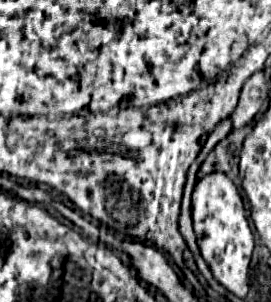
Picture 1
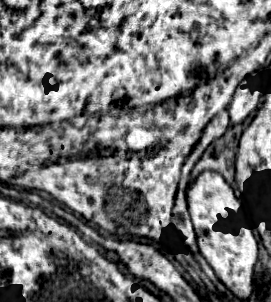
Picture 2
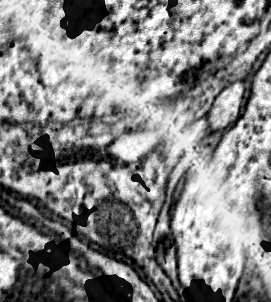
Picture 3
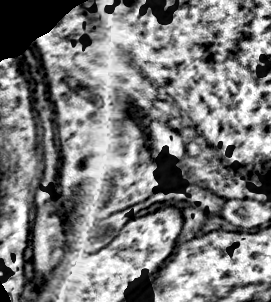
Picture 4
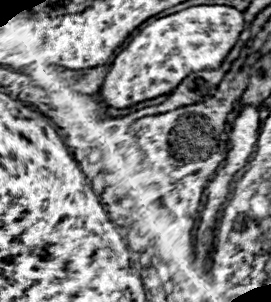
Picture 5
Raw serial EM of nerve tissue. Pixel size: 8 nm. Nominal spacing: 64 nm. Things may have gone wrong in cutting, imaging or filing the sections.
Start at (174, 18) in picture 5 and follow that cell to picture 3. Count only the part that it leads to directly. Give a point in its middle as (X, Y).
(210, 257)

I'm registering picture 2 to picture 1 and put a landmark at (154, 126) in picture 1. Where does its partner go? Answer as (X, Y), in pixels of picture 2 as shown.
(153, 129)

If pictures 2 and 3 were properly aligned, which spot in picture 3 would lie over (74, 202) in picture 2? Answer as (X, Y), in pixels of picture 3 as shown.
(67, 206)

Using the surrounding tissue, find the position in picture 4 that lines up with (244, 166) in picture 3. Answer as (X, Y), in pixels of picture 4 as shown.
(211, 273)

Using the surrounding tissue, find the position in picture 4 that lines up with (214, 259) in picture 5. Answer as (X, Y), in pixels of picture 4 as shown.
(24, 93)

